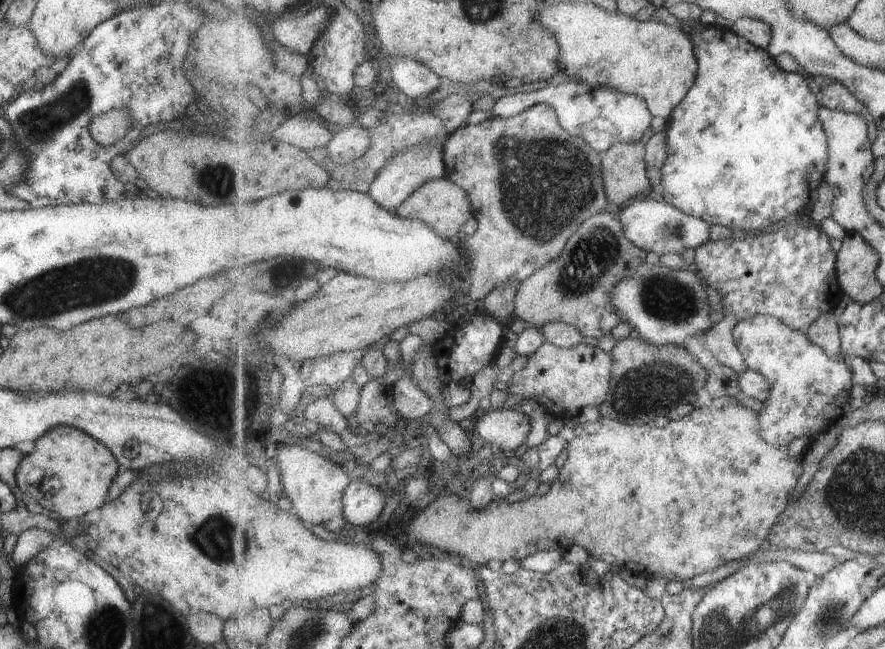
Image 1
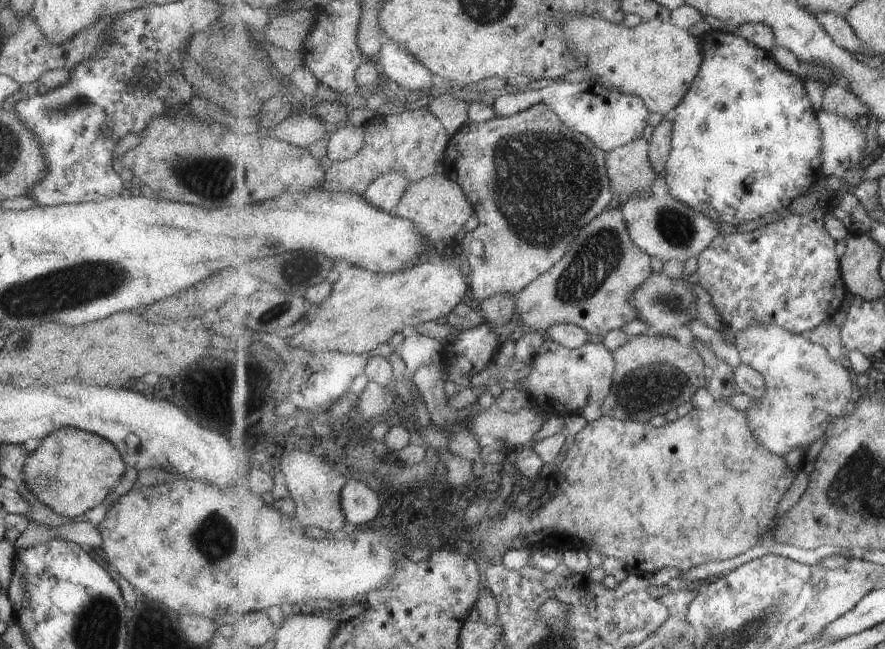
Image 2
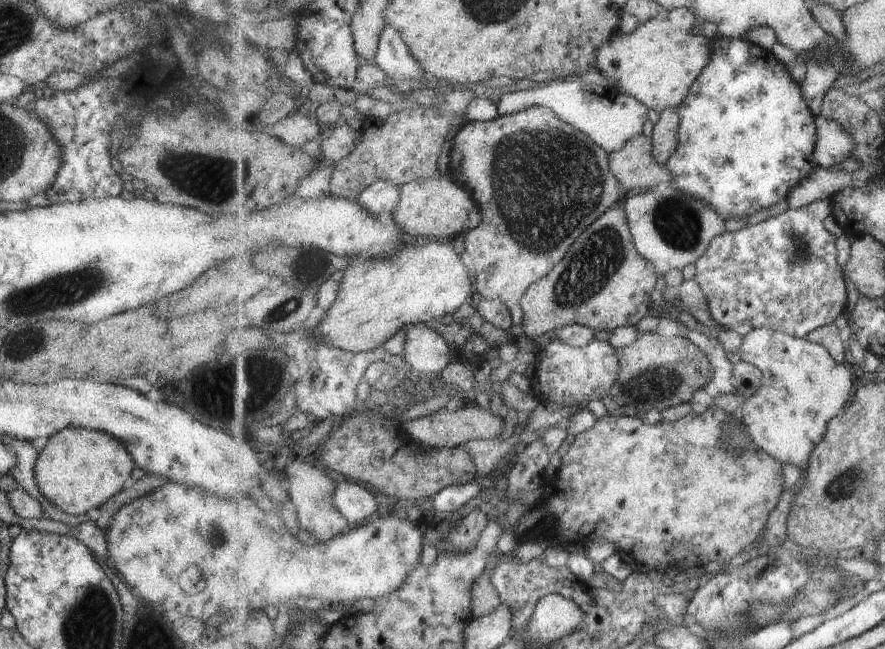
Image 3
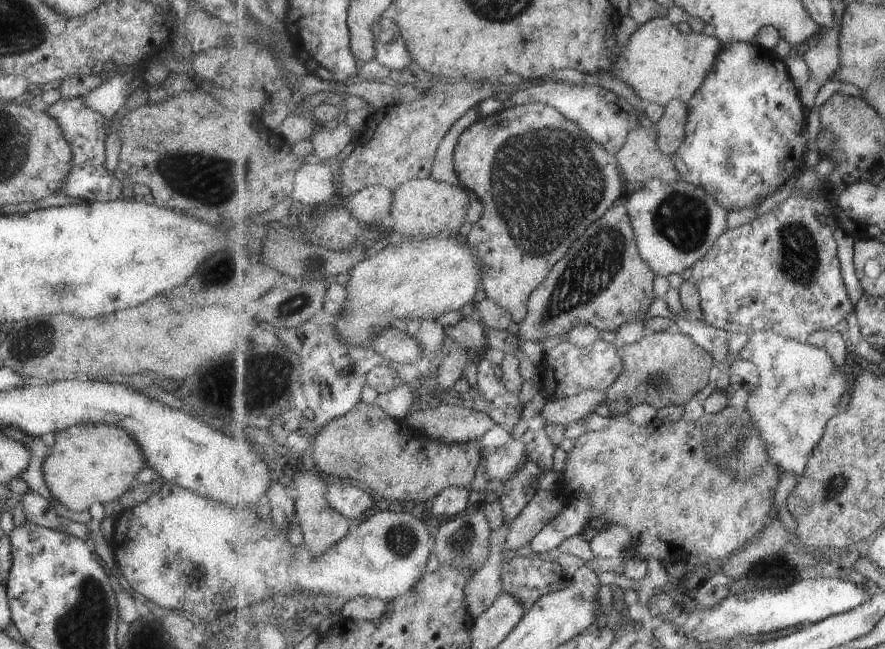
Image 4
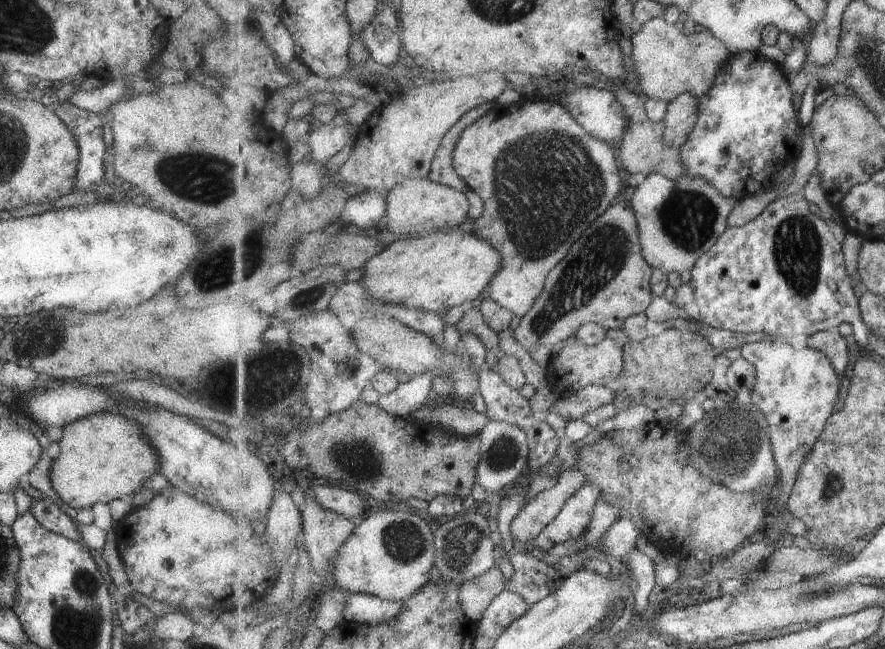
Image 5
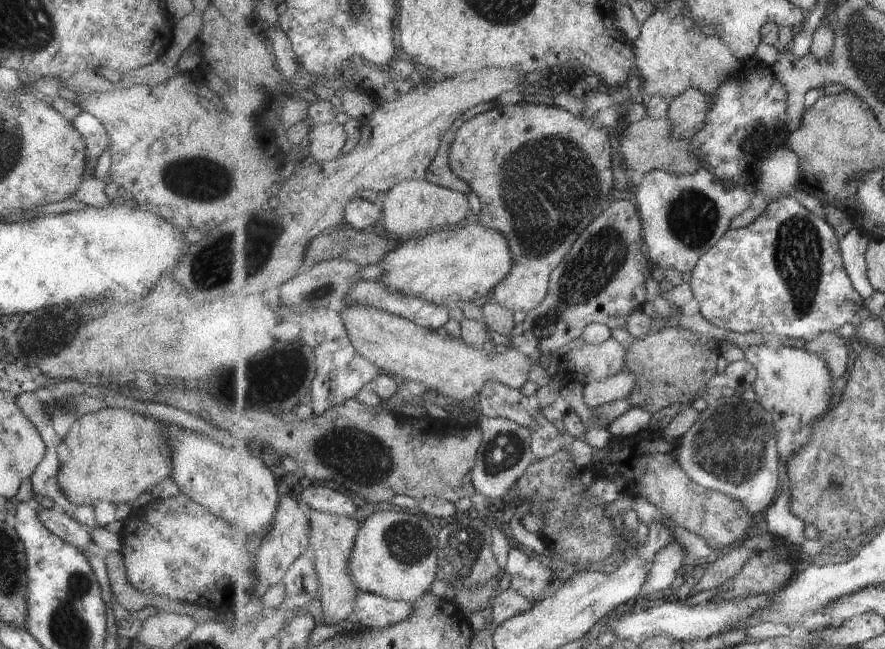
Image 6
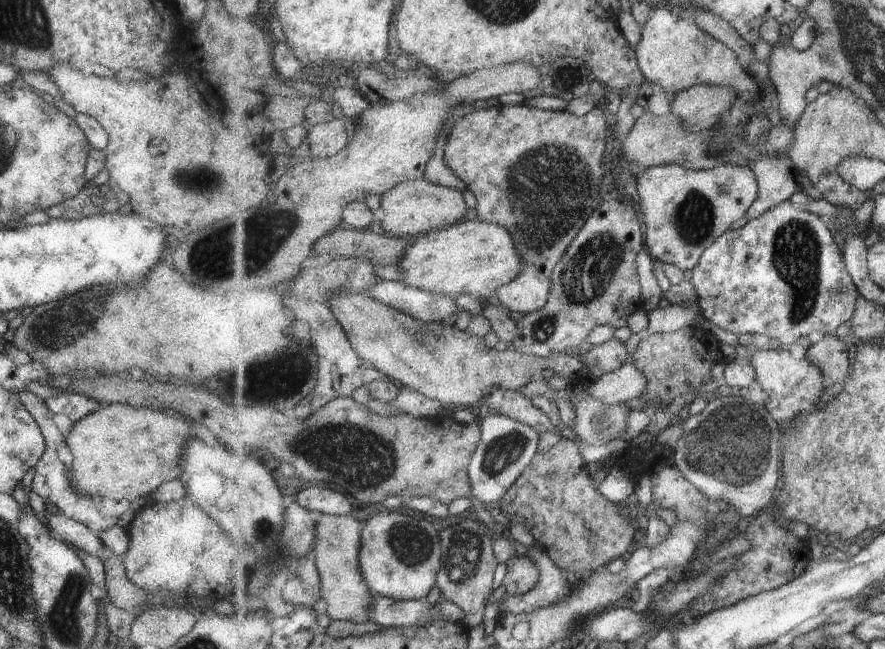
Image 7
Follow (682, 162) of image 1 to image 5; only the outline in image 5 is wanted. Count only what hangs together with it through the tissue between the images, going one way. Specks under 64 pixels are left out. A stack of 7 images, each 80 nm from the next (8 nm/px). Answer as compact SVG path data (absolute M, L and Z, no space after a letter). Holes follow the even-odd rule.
M743 51L734 55L731 52L724 69L717 74L716 85L699 97L699 117L688 141L680 148L686 174L707 179L722 195L739 201L772 188L778 167L794 165L803 148L803 126L797 113L795 94L783 66L771 62L759 51Z

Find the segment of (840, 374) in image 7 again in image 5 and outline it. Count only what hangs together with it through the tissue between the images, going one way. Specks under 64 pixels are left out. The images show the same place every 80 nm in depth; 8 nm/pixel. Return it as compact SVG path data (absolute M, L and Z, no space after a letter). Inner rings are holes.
M821 331L807 338L807 346L823 351L829 358L835 370L843 374L849 364L849 346L839 331Z

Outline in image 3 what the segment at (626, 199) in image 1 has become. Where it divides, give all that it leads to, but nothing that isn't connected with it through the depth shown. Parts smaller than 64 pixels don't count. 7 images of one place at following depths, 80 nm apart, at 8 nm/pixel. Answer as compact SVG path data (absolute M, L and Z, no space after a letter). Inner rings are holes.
M637 136L627 145L611 155L610 158L612 172L617 176L617 180L622 185L626 195L639 190L649 191L656 189L656 185L661 182L673 184L673 174L666 165L660 164L653 156L652 138L647 136Z

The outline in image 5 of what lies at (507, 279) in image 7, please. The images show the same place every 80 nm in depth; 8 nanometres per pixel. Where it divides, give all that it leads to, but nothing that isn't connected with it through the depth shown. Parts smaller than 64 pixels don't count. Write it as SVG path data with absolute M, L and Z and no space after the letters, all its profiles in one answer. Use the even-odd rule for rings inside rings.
M460 230L435 231L393 241L363 266L363 283L370 296L382 305L407 308L443 315L445 310L465 303L478 304L483 290L504 264L496 247L475 235Z

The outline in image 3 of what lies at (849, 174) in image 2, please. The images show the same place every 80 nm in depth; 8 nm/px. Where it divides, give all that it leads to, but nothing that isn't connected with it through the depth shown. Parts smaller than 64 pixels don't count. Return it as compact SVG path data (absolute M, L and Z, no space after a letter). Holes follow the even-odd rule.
M822 115L816 117L819 130L817 144L815 144L815 164L826 167L832 163L838 163L852 156L855 148L855 140L851 134L847 134L839 122L827 120Z

